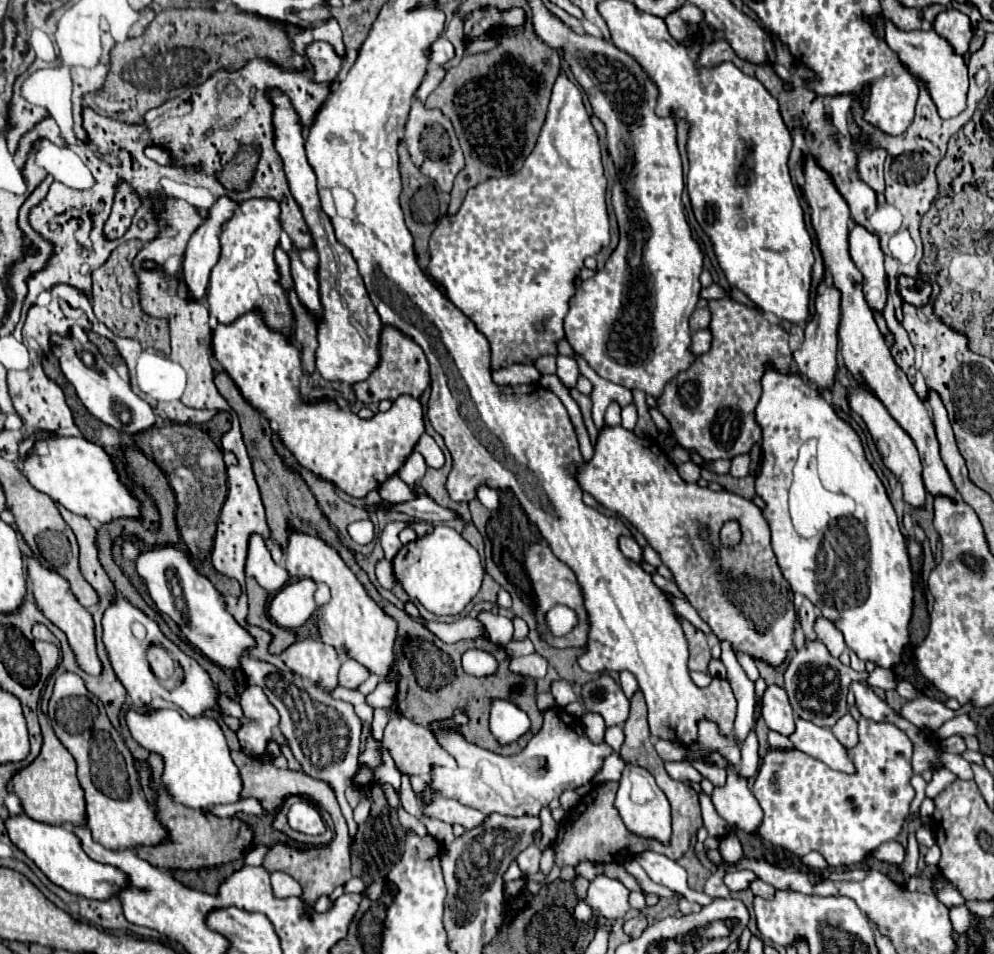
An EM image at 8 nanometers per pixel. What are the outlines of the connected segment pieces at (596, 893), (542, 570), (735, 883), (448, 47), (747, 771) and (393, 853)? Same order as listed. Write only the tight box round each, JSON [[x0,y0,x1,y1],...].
[[584,875,630,919],[524,541,588,647],[724,871,756,891],[428,37,454,65],[740,731,758,777],[350,783,404,887]]

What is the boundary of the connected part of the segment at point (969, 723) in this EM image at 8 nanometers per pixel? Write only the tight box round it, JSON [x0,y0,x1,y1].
[936,715,978,739]

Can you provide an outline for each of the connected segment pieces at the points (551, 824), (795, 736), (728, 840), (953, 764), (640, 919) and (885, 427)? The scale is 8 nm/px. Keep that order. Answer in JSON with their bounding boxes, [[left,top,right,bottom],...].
[[540,807,558,851],[790,717,854,773],[720,833,742,863],[938,751,972,779],[623,914,648,938],[848,385,926,507]]

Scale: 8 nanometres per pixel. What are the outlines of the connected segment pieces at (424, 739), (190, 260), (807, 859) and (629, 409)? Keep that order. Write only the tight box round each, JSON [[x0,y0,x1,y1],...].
[[384,715,456,775],[182,195,240,301],[802,851,828,869],[622,405,636,429]]

